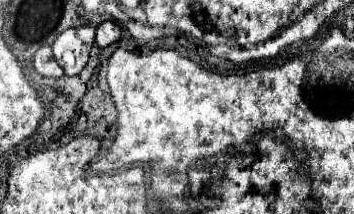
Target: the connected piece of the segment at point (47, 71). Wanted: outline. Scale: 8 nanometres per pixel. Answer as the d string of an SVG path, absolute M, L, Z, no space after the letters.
M41 47L37 53L35 53L35 59L33 59L33 67L39 75L45 75L45 77L63 77L63 69L59 67L59 63L55 61L53 53L51 53L51 47Z

